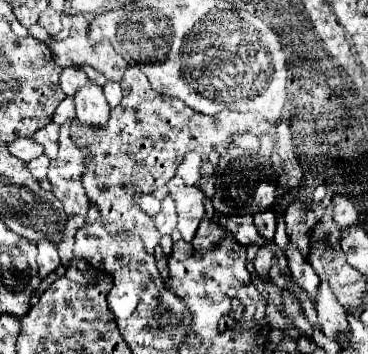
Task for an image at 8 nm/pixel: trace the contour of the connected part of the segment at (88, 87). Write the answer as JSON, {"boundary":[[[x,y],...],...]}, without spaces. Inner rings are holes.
{"boundary":[[[87,82],[75,94],[75,106],[77,106],[77,118],[91,128],[95,128],[95,124],[97,124],[97,128],[101,124],[105,126],[109,120],[111,108],[103,96],[103,90],[93,82]]]}

